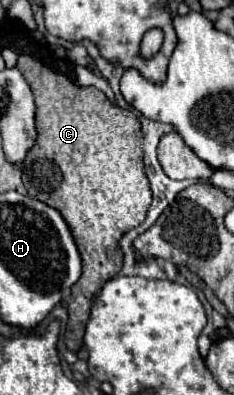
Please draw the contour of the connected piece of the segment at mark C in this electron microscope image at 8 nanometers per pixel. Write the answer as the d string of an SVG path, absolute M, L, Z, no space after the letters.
M22 54L18 56L16 66L26 82L30 84L36 100L36 132L38 138L34 146L28 150L24 162L22 162L22 180L32 198L38 198L46 202L48 206L54 206L70 226L70 232L74 236L74 242L78 246L78 252L82 256L82 276L72 286L70 298L66 300L68 306L68 326L64 342L68 350L78 352L82 348L84 328L90 316L92 302L100 288L114 278L120 272L122 266L122 250L120 250L120 238L140 226L146 220L146 212L150 208L152 192L148 186L148 178L144 174L142 166L142 132L140 122L130 110L122 110L108 102L104 92L96 88L78 88L74 86L66 76L52 72L36 58Z

